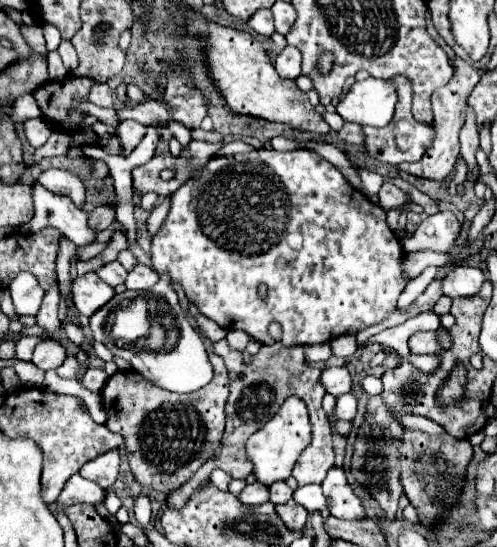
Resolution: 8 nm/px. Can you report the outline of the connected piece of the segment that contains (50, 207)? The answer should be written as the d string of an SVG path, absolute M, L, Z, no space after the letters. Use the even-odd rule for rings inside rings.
M33 184L33 200L35 200L35 216L31 222L23 226L23 232L37 232L39 228L53 226L61 230L75 246L87 246L95 242L95 232L89 226L89 214L83 210L77 210L67 196L53 194Z

